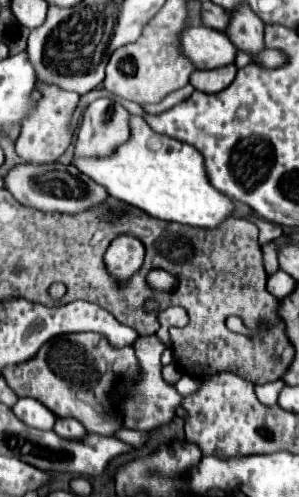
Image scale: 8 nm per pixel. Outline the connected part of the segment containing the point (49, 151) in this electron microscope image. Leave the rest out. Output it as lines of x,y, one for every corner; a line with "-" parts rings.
36,83
36,89
42,93
42,99
36,101
36,107
32,107
34,111
26,115
24,123
20,123
16,153
26,163
52,163
68,149
68,145
74,139
74,129
70,127
70,121
78,107
80,95
64,91
60,87
48,87
46,83

